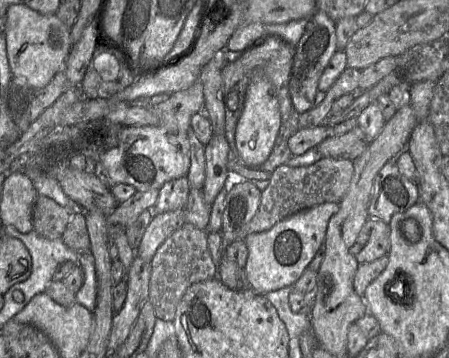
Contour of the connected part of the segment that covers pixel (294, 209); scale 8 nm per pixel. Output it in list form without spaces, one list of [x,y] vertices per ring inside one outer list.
[[[322,157],[309,166],[277,167],[271,173],[267,188],[261,191],[260,205],[256,214],[240,234],[246,237],[251,233],[269,230],[285,218],[323,203],[340,203],[349,189],[353,172],[353,161],[327,157]]]

